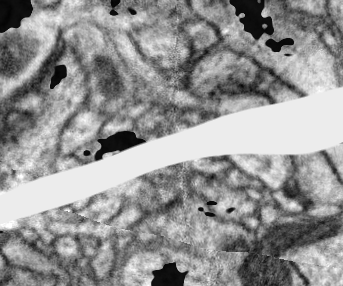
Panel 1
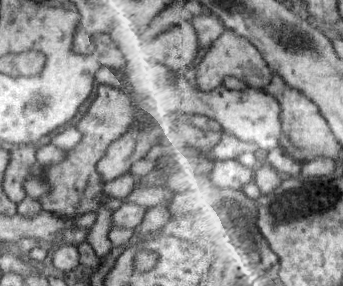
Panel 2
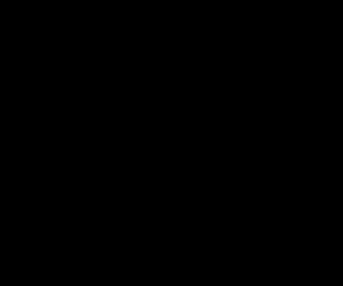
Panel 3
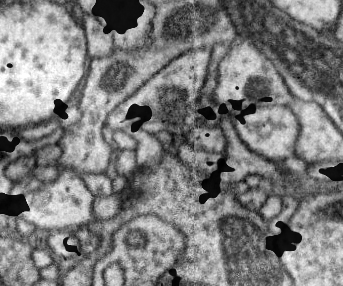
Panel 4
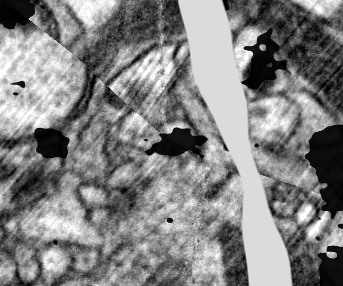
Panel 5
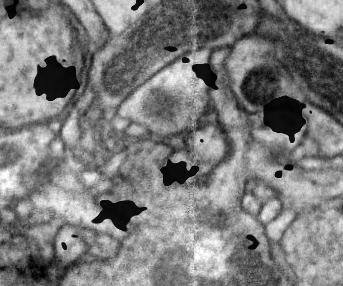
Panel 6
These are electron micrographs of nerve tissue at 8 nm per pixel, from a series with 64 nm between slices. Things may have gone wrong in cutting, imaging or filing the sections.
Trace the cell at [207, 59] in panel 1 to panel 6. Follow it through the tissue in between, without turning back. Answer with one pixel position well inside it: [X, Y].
[262, 84]

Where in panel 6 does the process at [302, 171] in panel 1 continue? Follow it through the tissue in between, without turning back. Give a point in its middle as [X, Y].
[332, 134]

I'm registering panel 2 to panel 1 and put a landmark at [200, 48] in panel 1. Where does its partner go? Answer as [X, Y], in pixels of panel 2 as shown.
[205, 42]

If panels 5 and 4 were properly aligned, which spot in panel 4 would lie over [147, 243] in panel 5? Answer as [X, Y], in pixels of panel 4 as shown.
[153, 229]

